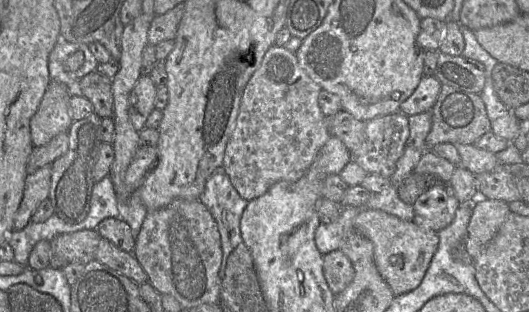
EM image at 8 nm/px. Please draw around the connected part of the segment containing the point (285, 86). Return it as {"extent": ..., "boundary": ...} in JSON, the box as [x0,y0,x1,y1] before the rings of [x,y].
{"extent":[223,45,331,202],"boundary":[[[272,45],[249,79],[242,96],[234,129],[227,142],[223,167],[240,196],[248,202],[264,195],[279,181],[300,179],[331,136],[318,98],[321,87],[300,67],[296,54],[284,46]]]}

